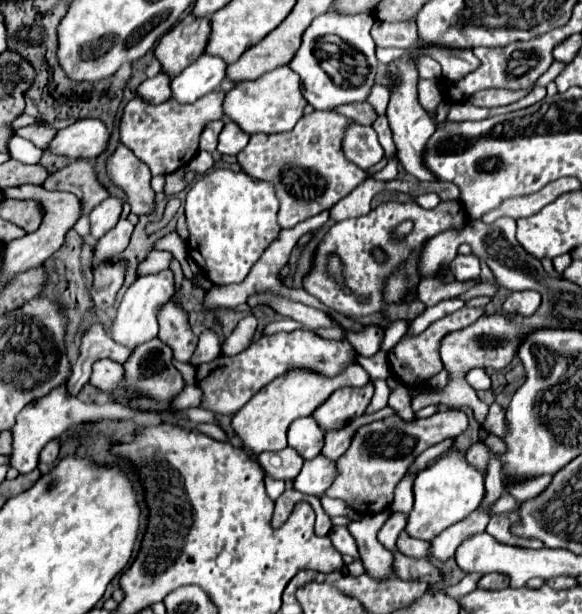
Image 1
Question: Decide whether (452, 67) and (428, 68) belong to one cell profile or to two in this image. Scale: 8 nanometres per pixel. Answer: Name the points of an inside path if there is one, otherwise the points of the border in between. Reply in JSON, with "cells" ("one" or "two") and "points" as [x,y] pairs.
{"cells":"two","points":[[421,54],[427,55],[435,59],[437,62],[439,62],[439,64],[441,64],[441,68],[443,69],[442,80]]}

